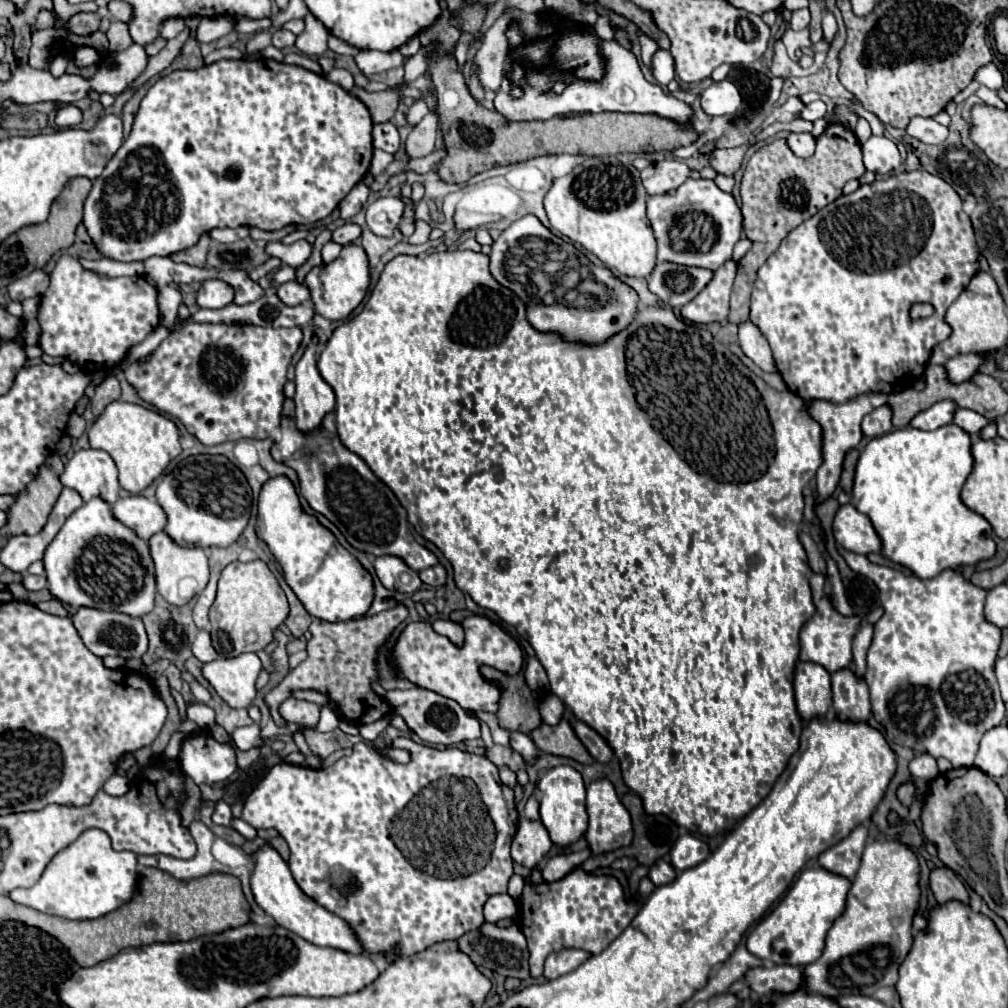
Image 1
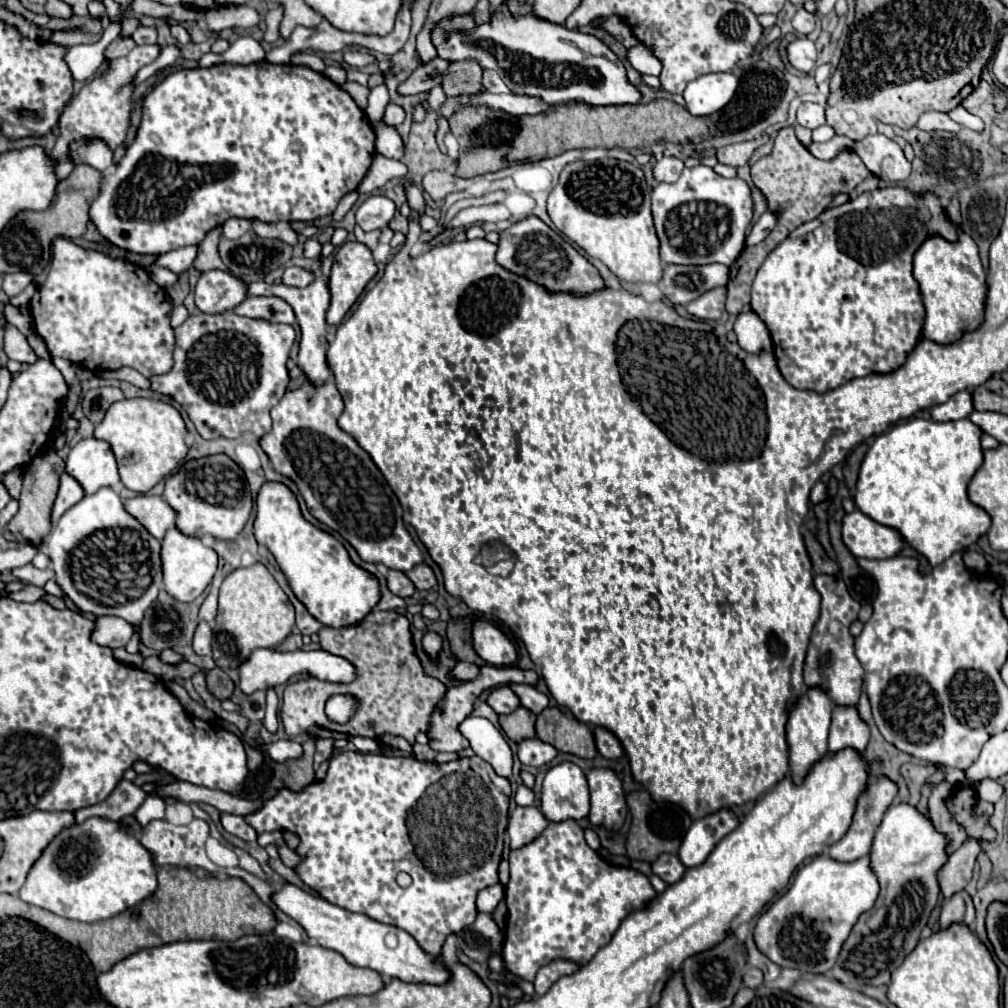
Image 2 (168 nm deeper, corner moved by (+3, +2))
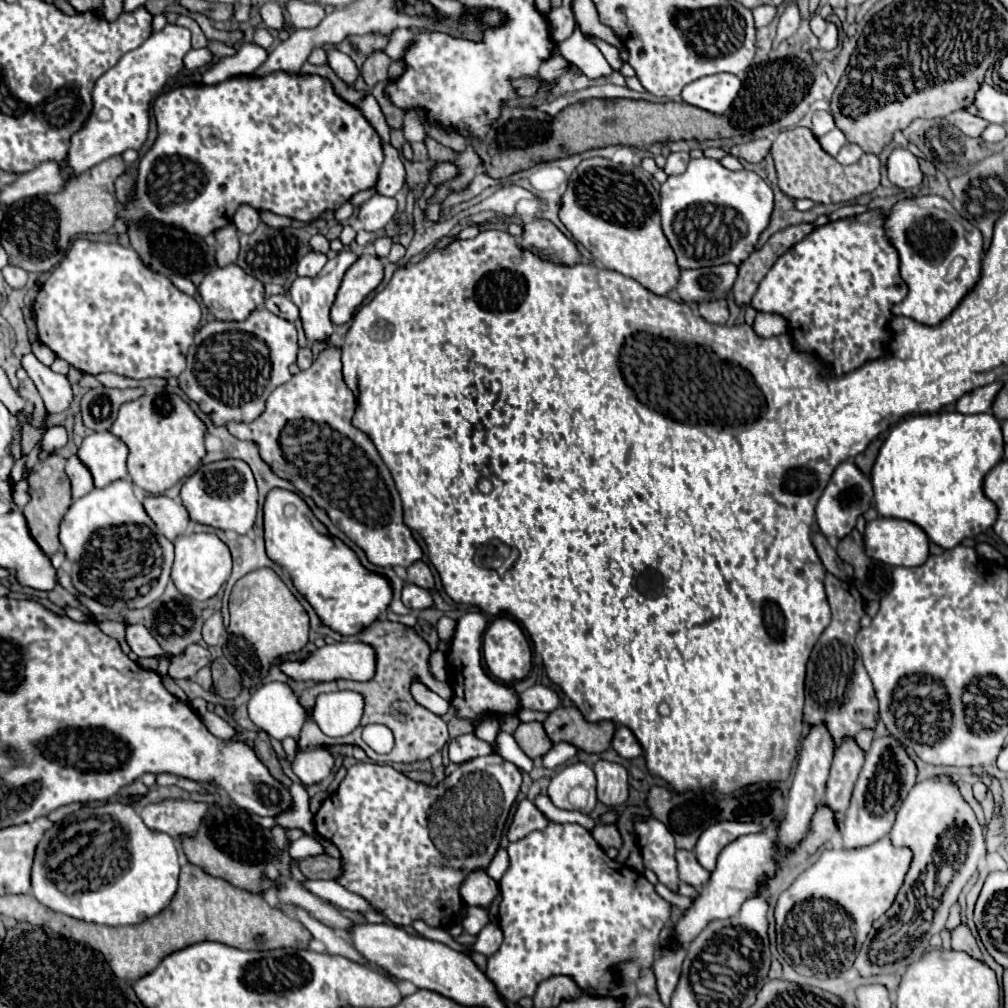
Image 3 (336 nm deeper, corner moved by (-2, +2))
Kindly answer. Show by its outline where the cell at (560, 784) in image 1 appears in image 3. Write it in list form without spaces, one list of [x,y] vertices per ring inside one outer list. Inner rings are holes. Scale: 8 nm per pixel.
[[[582,762],[570,764],[570,766],[562,768],[556,776],[552,776],[550,786],[548,786],[548,796],[550,796],[552,804],[562,808],[562,810],[576,810],[568,802],[568,794],[570,794],[570,790],[574,786],[582,786],[582,788],[586,788],[590,792],[588,806],[582,810],[584,814],[590,814],[594,810],[594,806],[596,806],[596,778],[594,778],[592,768],[582,764]]]

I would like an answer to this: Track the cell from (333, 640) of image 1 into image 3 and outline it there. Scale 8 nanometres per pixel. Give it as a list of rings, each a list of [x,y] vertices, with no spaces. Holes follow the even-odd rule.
[[[378,618],[374,620],[366,630],[362,630],[356,636],[358,642],[370,644],[376,652],[376,674],[372,680],[368,682],[348,682],[344,684],[344,680],[336,680],[334,682],[320,682],[314,684],[312,688],[306,688],[300,694],[300,704],[304,706],[304,710],[308,710],[308,714],[312,712],[314,706],[314,698],[322,692],[336,692],[336,690],[358,690],[364,696],[366,708],[364,708],[364,722],[360,724],[360,728],[356,728],[352,734],[342,736],[342,738],[328,738],[318,726],[316,722],[312,722],[312,718],[308,718],[308,722],[304,722],[302,732],[300,732],[300,748],[316,748],[316,746],[332,746],[332,744],[356,744],[362,746],[364,752],[368,754],[368,758],[372,758],[374,762],[420,762],[430,758],[434,752],[442,750],[442,746],[448,742],[448,728],[446,722],[432,714],[430,710],[426,710],[424,706],[420,706],[412,694],[410,694],[410,686],[412,682],[420,680],[424,686],[428,686],[428,690],[436,692],[438,696],[444,696],[448,700],[452,700],[452,688],[446,682],[438,682],[432,674],[430,674],[430,646],[428,642],[410,626],[404,626],[400,622],[390,622],[388,618]],[[372,722],[380,722],[386,724],[396,738],[396,744],[392,748],[390,754],[376,754],[360,736],[362,728],[366,724]]]

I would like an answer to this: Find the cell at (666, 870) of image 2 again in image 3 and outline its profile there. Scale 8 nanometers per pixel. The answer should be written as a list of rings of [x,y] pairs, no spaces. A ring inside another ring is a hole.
[[[678,850],[678,852],[676,852],[676,862],[678,862],[680,880],[686,882],[686,884],[690,884],[690,886],[694,886],[694,888],[700,888],[700,886],[708,880],[708,876],[710,876],[710,872],[704,870],[704,868],[698,864],[694,852]]]

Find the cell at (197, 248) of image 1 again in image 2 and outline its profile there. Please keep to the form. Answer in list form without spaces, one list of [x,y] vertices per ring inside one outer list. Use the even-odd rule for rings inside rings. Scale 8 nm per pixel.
[[[215,228],[215,230],[211,230],[207,236],[205,236],[205,240],[199,244],[199,254],[197,254],[197,258],[195,258],[195,268],[199,270],[199,272],[207,272],[207,270],[215,270],[215,268],[219,268],[219,270],[223,270],[225,268],[225,264],[223,264],[223,260],[221,260],[221,256],[219,256],[219,238],[221,238],[221,230],[219,228]]]

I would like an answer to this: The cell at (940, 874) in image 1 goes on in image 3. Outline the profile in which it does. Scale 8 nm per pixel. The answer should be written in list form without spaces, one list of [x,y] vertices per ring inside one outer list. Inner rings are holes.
[[[966,924],[956,926],[956,928],[950,932],[950,936],[952,936],[952,948],[954,948],[954,950],[968,952],[970,956],[974,956],[974,958],[978,958],[978,960],[982,958],[980,948],[978,948],[978,942],[976,942],[976,938],[972,936],[972,932],[970,932],[970,928],[968,928]]]

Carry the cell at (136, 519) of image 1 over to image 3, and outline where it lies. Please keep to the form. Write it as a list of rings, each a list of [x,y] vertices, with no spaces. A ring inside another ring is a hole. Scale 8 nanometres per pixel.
[[[146,496],[142,504],[146,514],[168,540],[182,536],[190,526],[186,508],[168,496]]]

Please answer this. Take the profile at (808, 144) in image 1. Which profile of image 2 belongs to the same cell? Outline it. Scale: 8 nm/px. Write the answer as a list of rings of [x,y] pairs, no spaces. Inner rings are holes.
[[[835,136],[831,138],[827,144],[817,144],[813,142],[809,146],[809,152],[815,156],[815,158],[821,158],[821,160],[833,160],[837,154],[841,154],[843,150],[853,150],[855,144],[853,140],[849,140],[847,136]]]

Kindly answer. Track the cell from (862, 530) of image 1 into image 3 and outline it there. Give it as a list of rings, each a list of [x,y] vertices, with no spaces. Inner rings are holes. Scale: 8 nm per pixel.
[[[870,520],[862,540],[870,558],[890,566],[920,566],[928,558],[928,536],[908,520]]]

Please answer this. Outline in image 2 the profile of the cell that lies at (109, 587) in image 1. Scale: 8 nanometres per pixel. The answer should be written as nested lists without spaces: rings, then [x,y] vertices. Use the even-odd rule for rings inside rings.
[[[101,488],[101,490],[97,490],[97,492],[91,494],[91,496],[83,496],[75,506],[71,506],[71,508],[59,518],[57,526],[53,526],[51,534],[47,536],[47,540],[45,540],[45,552],[47,552],[47,556],[49,556],[51,562],[53,562],[55,578],[57,578],[57,582],[59,582],[59,586],[63,588],[63,592],[65,592],[83,612],[91,612],[91,614],[97,614],[97,616],[119,616],[119,618],[127,620],[129,624],[139,624],[141,618],[143,618],[143,614],[145,614],[145,610],[147,610],[147,606],[151,606],[151,602],[155,602],[155,598],[157,598],[157,594],[159,594],[159,588],[161,588],[161,582],[163,582],[161,554],[159,554],[159,552],[161,552],[161,542],[159,542],[157,538],[153,538],[153,536],[139,524],[139,520],[133,518],[133,516],[125,510],[121,496],[119,496],[115,490],[111,490],[111,488]]]

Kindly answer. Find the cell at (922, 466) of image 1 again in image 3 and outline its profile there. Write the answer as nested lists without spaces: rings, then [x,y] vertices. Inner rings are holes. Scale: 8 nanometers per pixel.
[[[938,412],[910,416],[892,428],[886,442],[882,444],[878,458],[872,466],[874,480],[874,506],[884,518],[902,518],[920,526],[928,540],[940,548],[956,548],[964,538],[974,538],[986,532],[998,516],[996,504],[982,492],[982,480],[992,466],[1002,460],[1002,430],[1000,420],[988,412],[984,414],[960,414],[960,412]]]

